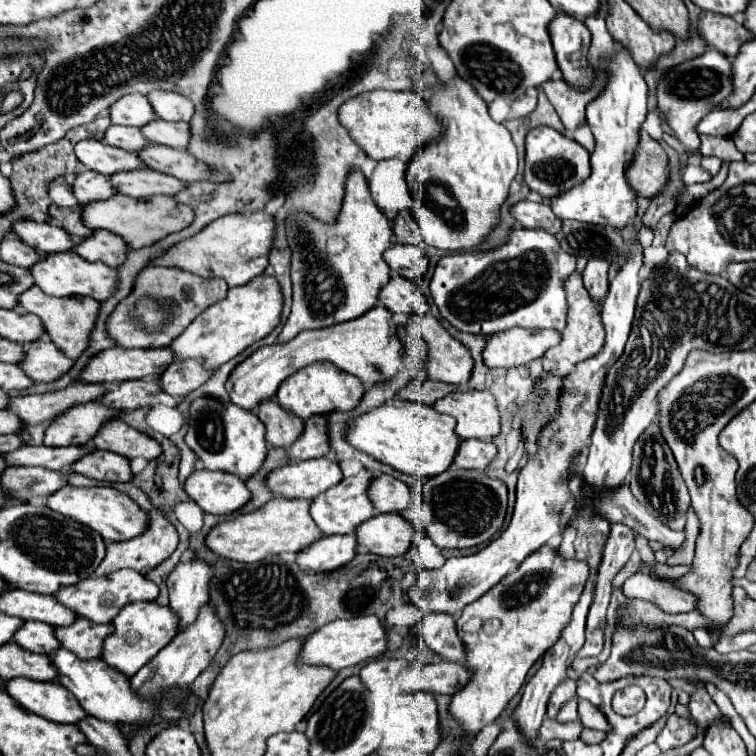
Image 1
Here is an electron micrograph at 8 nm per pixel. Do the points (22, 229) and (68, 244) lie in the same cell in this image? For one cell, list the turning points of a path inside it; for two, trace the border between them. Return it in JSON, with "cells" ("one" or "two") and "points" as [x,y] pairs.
{"cells":"one","points":[[50,244]]}

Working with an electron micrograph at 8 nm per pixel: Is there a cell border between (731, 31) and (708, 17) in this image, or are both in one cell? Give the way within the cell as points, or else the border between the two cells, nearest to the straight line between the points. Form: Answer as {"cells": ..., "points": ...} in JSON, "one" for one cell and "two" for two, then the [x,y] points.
{"cells":"one","points":[[714,29]]}

